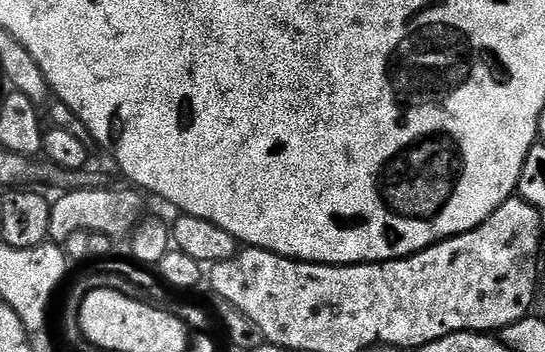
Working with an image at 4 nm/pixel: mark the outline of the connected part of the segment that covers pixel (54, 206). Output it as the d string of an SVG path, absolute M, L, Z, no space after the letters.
M105 187L99 189L70 189L60 194L58 201L51 204L51 227L49 228L49 241L62 246L65 239L70 238L74 231L85 231L97 237L107 237L110 242L128 238L143 220L146 212L146 198L136 188L125 187L118 193L109 194Z

